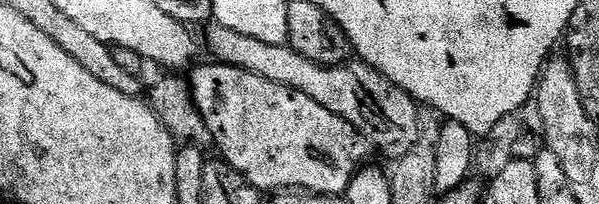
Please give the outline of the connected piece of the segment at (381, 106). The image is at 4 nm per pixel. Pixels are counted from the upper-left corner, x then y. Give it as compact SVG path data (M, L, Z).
M212 22L207 29L207 47L214 62L240 67L257 73L257 77L265 77L265 81L273 81L273 85L285 85L297 89L297 93L305 93L305 97L317 101L317 105L329 109L329 113L349 121L388 161L405 157L405 153L417 145L420 108L405 89L393 85L389 77L377 73L368 63L355 61L342 67L326 67L309 61L309 57L301 57L290 45L269 45L245 37L245 33L225 29L225 25L217 22Z

